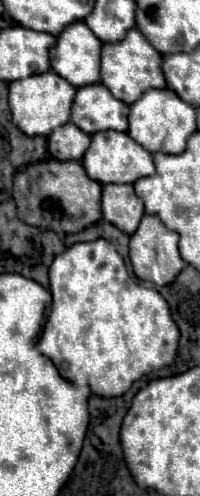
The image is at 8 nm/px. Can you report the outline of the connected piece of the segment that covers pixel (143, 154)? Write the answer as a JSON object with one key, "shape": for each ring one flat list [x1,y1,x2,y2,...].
{"shape":[[99,131,91,135,91,147,83,155,83,167,93,181,105,183,135,183,139,177,153,175,153,157,141,145,137,145,127,133,119,131]]}

